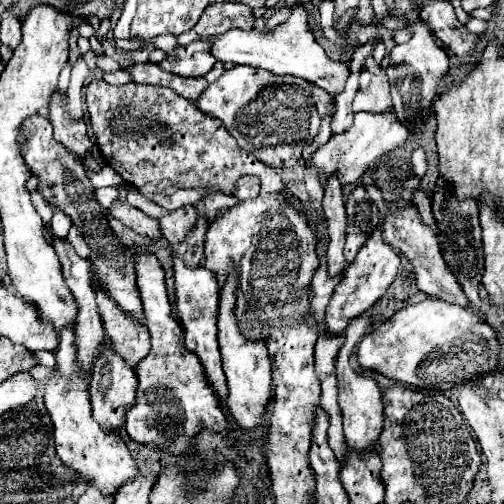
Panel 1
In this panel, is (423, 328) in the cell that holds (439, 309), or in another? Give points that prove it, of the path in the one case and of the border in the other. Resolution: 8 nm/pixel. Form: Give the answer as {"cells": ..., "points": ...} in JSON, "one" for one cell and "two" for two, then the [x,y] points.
{"cells":"one","points":[[426,316]]}

